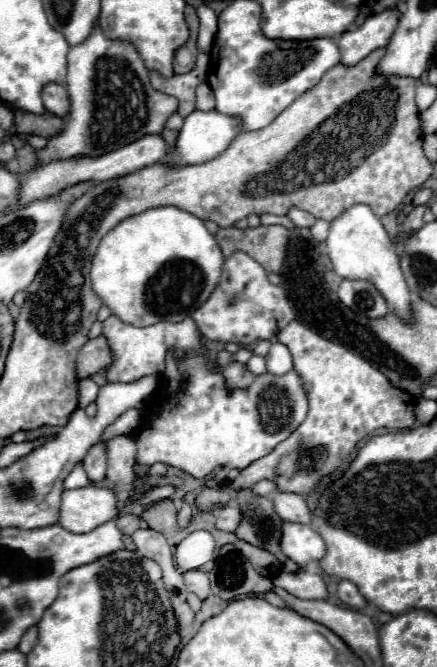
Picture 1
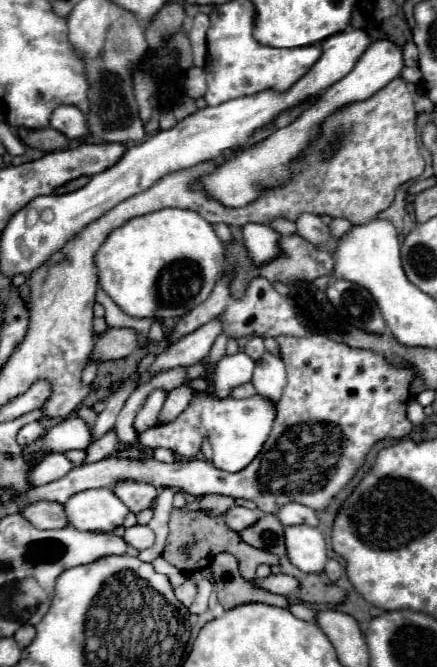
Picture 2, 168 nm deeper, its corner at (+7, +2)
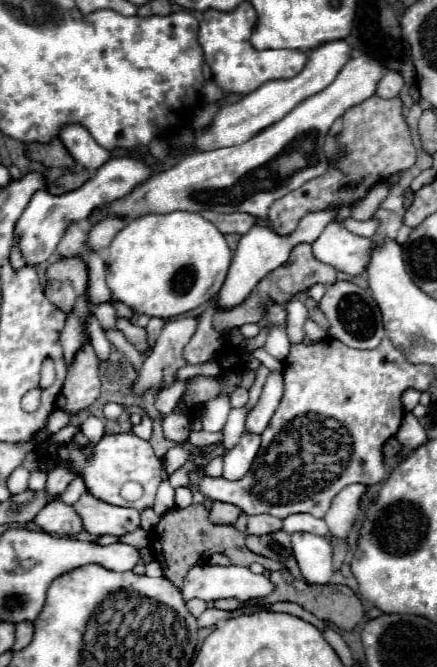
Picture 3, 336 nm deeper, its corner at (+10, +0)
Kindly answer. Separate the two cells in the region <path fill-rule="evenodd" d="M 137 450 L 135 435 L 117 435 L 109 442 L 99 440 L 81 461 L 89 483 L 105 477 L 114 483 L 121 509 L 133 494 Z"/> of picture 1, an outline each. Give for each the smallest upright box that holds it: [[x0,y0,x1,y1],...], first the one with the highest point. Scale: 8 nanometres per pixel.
[[106,434,137,509],[81,440,108,483]]

